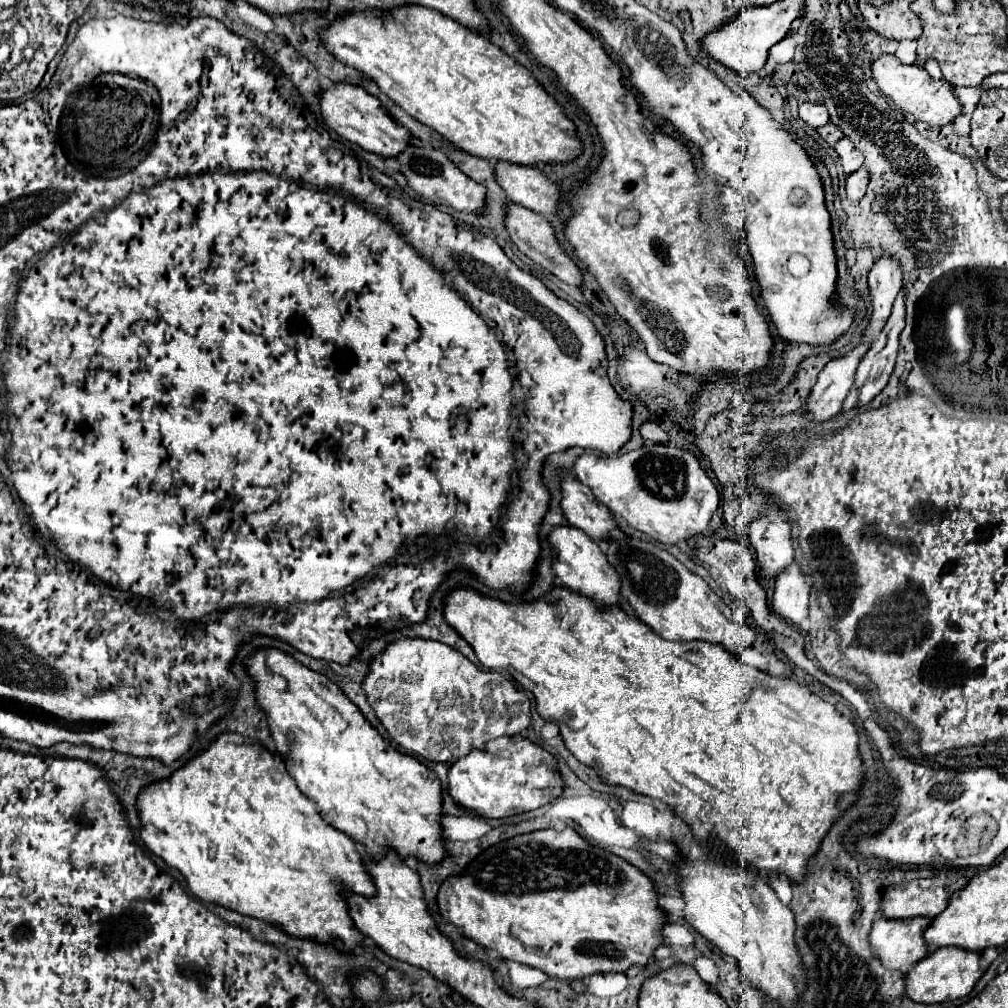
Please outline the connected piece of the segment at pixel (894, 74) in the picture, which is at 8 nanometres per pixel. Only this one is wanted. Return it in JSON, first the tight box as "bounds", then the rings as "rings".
{"bounds":[872,55,962,125],"rings":[[[880,55],[872,63],[872,77],[878,83],[880,91],[892,97],[896,105],[908,113],[914,113],[916,119],[928,125],[948,125],[962,113],[962,103],[954,93],[954,87],[946,81],[934,81],[926,69],[918,65],[904,65],[894,55]]]}

